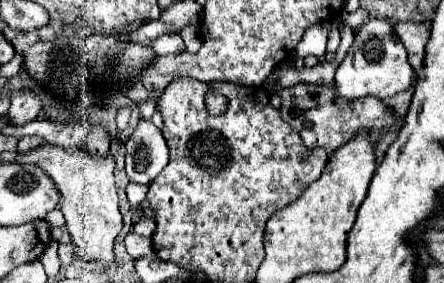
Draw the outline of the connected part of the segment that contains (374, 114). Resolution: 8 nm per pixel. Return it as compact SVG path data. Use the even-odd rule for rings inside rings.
M296 84L278 90L278 94L282 96L282 118L300 132L308 148L324 146L328 152L334 152L354 136L358 136L360 130L386 130L396 122L394 112L380 98L366 96L358 100L346 100L338 98L334 92L334 86L324 84Z

